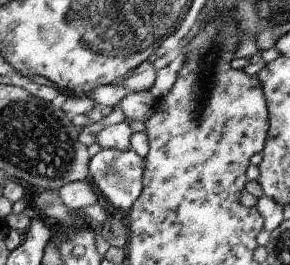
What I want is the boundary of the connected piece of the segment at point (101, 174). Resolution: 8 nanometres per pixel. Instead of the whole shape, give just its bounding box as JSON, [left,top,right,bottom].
[90,148,145,210]

